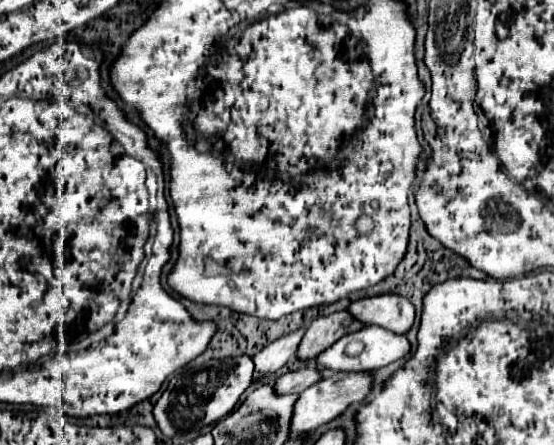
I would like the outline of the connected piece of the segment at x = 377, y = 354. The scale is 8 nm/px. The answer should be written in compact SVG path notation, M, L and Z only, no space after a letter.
M377 325L363 327L361 331L345 335L341 341L337 341L333 347L323 351L317 357L317 363L321 367L333 369L333 371L375 371L381 367L387 367L393 361L399 361L411 353L411 343L405 335L393 333L389 329L381 329Z

